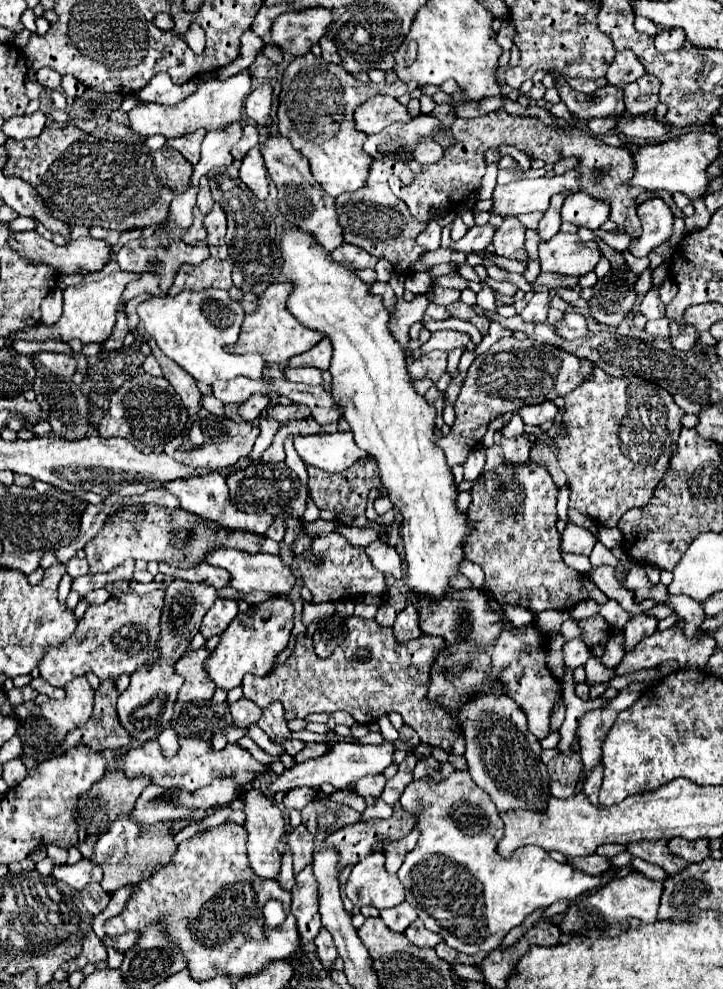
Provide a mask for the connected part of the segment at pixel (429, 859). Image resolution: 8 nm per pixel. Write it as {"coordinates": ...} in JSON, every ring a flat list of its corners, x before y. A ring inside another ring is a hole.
{"coordinates":[[455,770,441,782,435,782,429,776,413,780,401,796,401,806,417,818,417,828,421,832,417,846,405,856,405,862,397,872,405,888,405,900,415,908,425,928,441,934,441,938,457,952,475,954,481,950,495,950,507,932,519,926,535,908,549,906,563,898,575,900,579,894,585,894,601,884,601,876,589,876,571,864,559,864,547,850,543,852,543,848,537,846,519,848,511,858,503,858,497,852,497,844,503,838,505,828,499,810,495,808,491,796,483,792,471,776,467,776,467,770]]}

